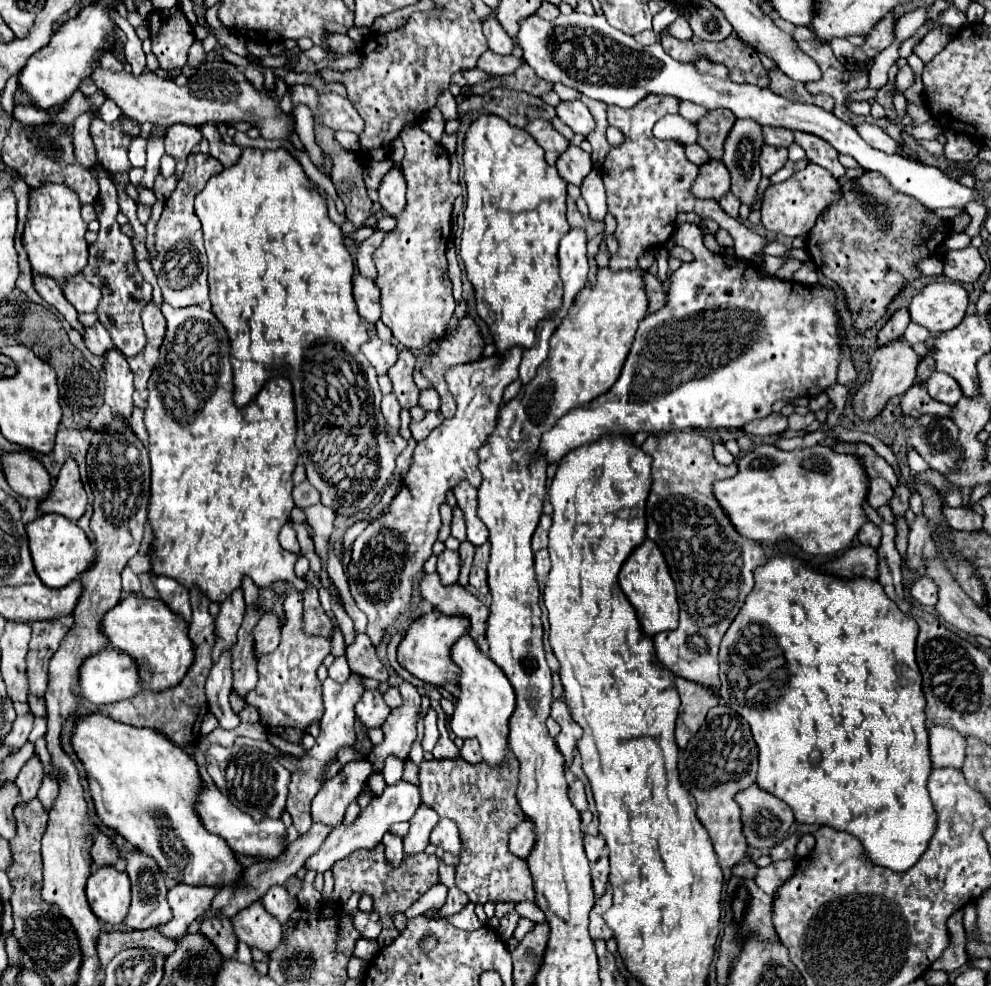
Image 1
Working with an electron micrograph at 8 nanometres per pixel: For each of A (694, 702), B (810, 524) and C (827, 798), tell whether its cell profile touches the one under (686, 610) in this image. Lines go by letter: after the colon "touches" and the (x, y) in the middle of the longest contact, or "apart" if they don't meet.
A: touches (696, 683)
B: touches (723, 510)
C: touches (732, 623)

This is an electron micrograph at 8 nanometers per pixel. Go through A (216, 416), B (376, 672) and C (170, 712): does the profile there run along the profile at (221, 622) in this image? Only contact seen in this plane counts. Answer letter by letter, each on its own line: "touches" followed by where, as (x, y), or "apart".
A: touches (229, 595)
B: apart
C: touches (214, 639)

